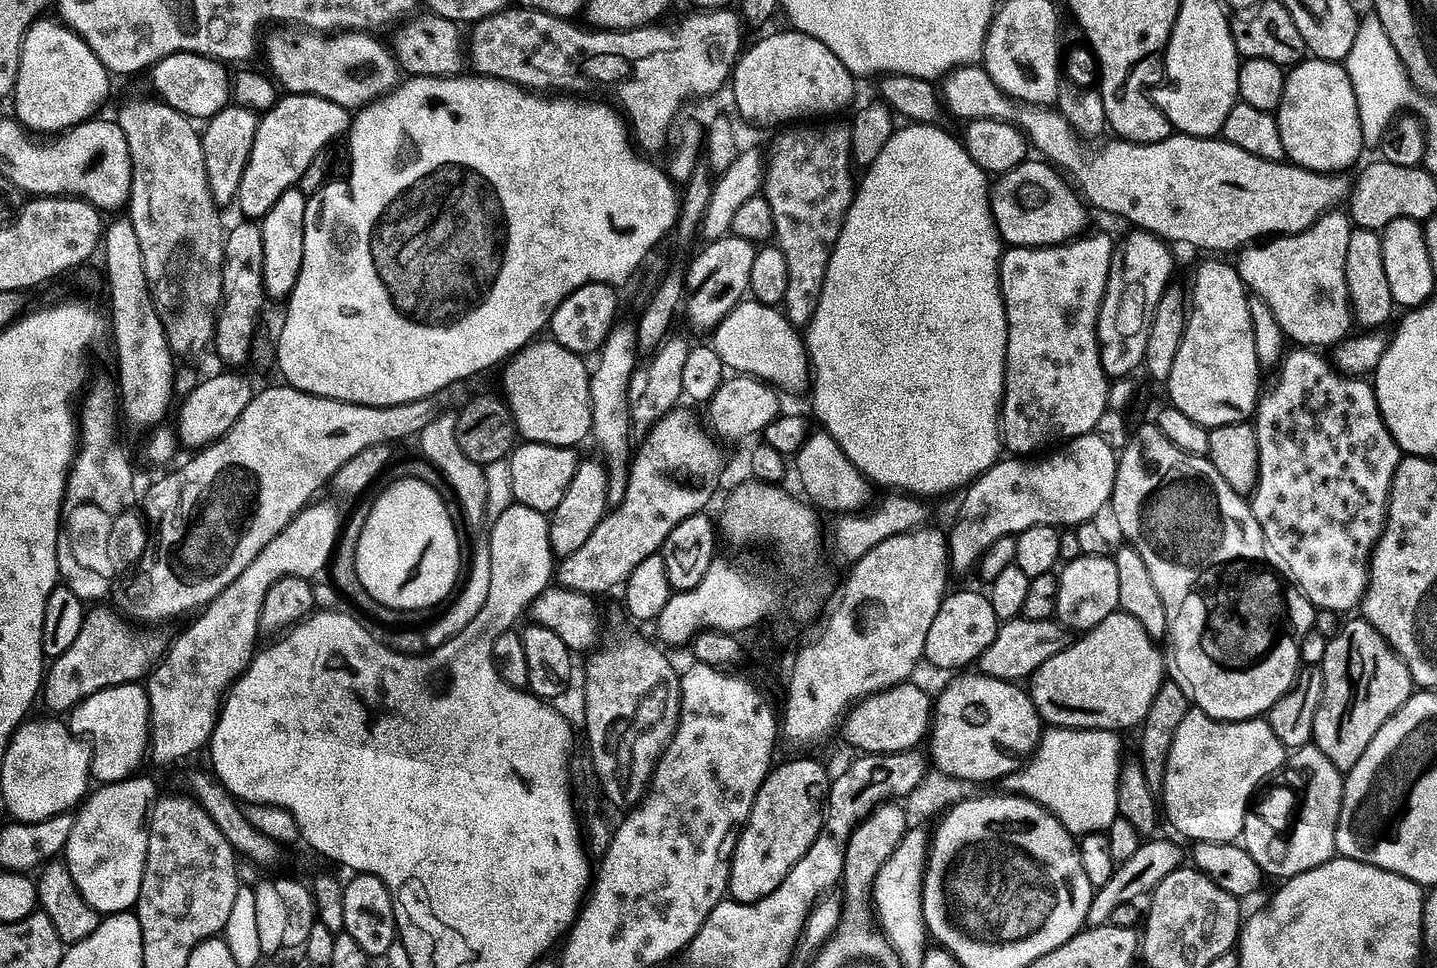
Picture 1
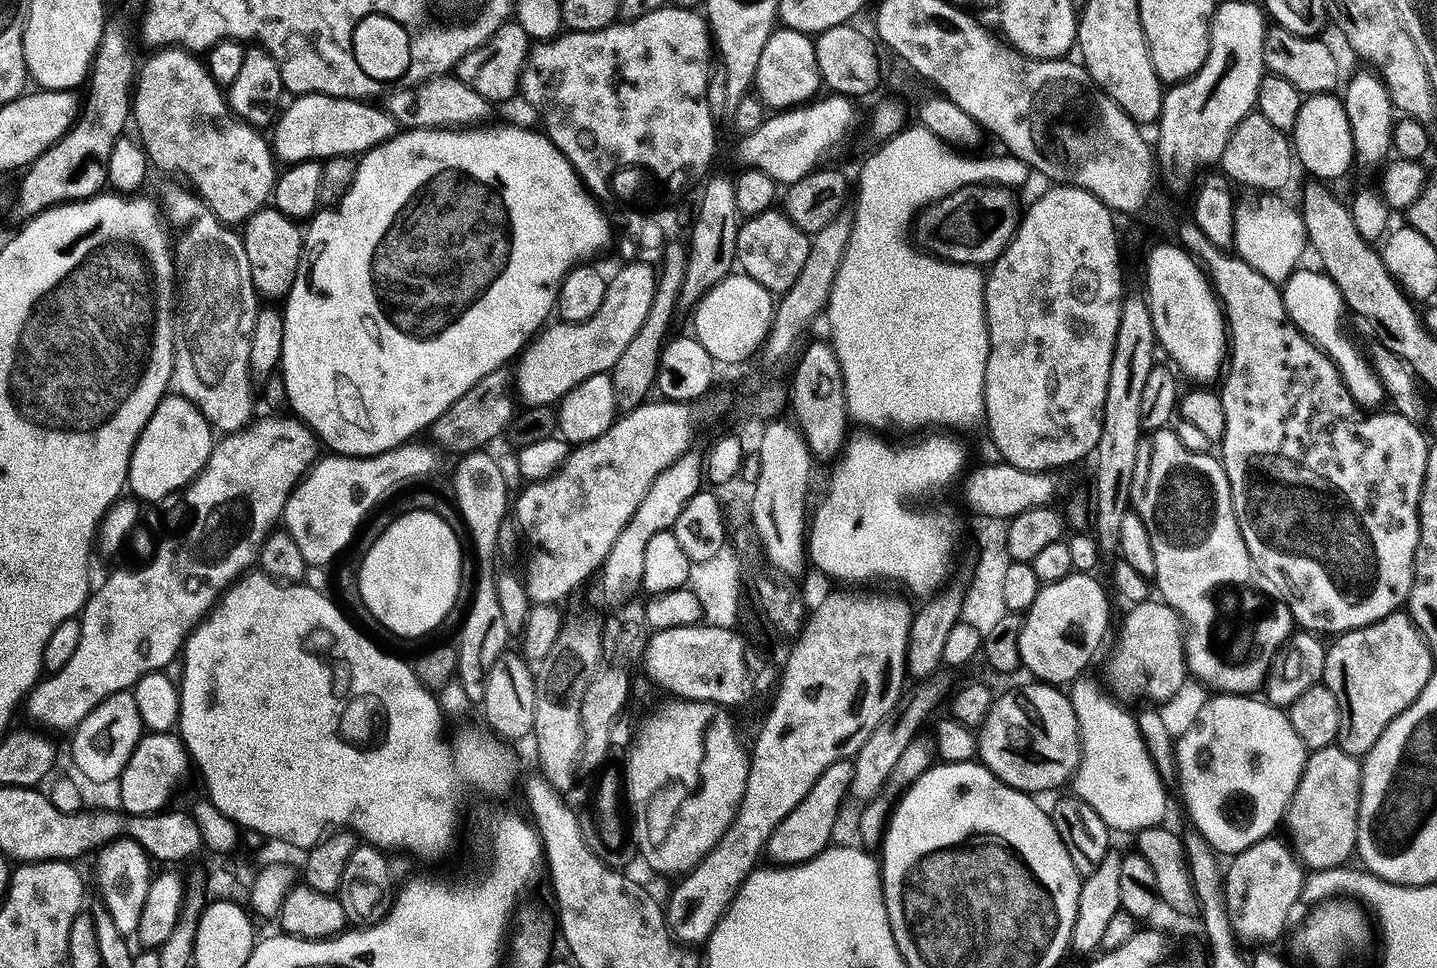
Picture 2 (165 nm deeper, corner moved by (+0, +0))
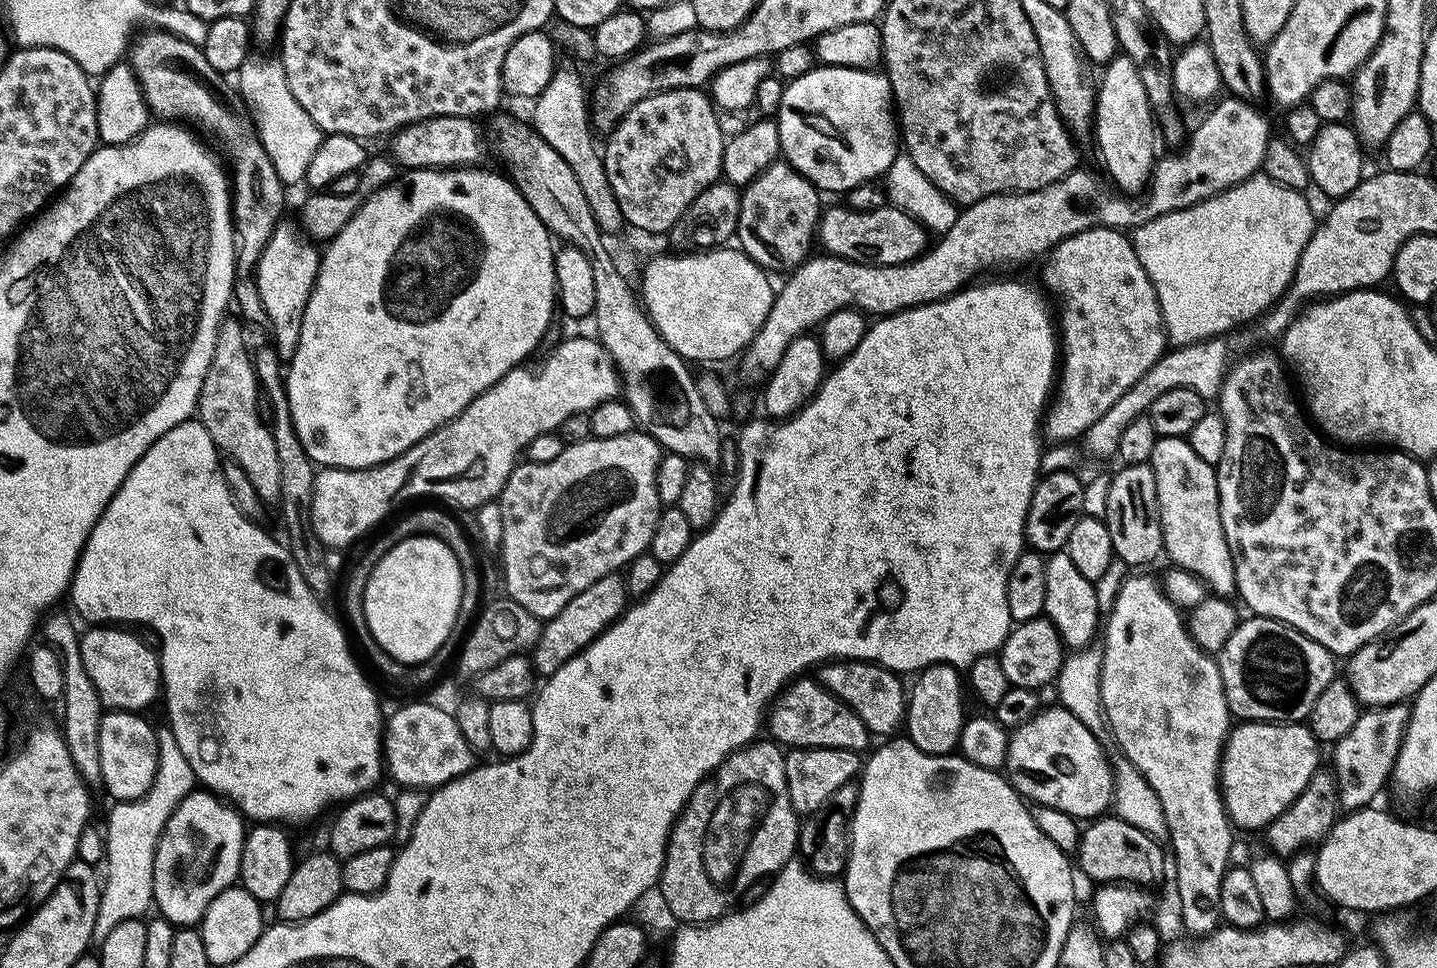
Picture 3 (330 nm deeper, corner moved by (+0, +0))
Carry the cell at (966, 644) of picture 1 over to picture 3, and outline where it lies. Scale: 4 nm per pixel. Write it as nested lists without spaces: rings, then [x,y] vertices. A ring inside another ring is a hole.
[[[939,664],[930,666],[925,672],[919,673],[915,677],[916,685],[911,685],[908,698],[908,714],[906,717],[906,736],[914,742],[918,750],[927,756],[938,756],[948,758],[953,755],[960,747],[962,730],[966,723],[964,716],[964,688],[966,692],[966,680],[962,675],[961,669],[950,666],[949,664]]]

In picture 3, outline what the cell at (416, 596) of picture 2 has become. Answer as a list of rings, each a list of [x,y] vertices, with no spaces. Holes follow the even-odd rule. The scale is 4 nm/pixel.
[[[417,534],[401,540],[382,558],[374,570],[364,595],[364,620],[372,631],[375,647],[393,656],[400,664],[425,664],[449,643],[464,608],[464,579],[458,558],[432,534]]]

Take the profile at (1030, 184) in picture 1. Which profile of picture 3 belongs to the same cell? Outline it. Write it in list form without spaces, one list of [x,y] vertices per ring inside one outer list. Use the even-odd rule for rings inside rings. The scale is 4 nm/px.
[[[847,206],[830,207],[821,215],[818,244],[830,256],[837,256],[855,264],[871,264],[882,268],[912,264],[929,251],[930,233],[909,212],[889,206],[873,212],[853,212]]]

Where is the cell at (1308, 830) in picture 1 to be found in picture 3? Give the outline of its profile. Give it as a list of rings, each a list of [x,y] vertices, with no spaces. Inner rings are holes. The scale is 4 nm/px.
[[[1404,704],[1365,711],[1354,730],[1350,730],[1350,734],[1346,734],[1346,738],[1342,738],[1339,744],[1335,745],[1334,773],[1336,784],[1340,788],[1340,803],[1345,809],[1365,809],[1375,805],[1380,791],[1386,786],[1389,787],[1404,741],[1404,731],[1408,728],[1409,715],[1409,709]]]

